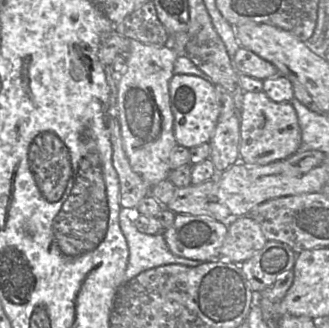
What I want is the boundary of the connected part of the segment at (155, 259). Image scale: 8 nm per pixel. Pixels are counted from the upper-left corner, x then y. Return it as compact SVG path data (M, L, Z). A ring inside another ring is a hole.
M137 207L128 209L121 208L119 214L119 225L127 241L129 251L128 263L124 275L125 281L132 279L133 277L139 275L143 271L163 265L175 264L184 265L188 267L195 267L203 263L198 260L187 259L184 257L174 255L169 250L163 237L163 234L148 235L139 232L134 225L134 220L140 216L136 208Z

